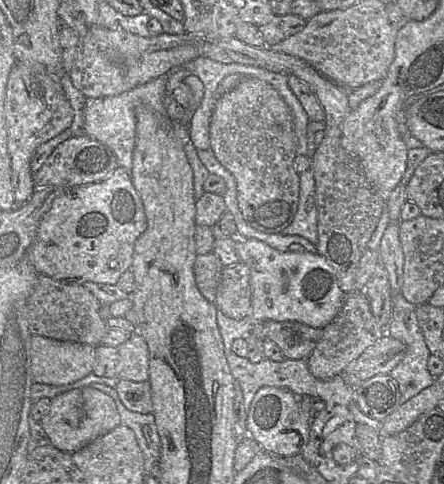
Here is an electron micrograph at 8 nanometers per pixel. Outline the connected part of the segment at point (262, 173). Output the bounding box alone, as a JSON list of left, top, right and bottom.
[209,77,300,233]

